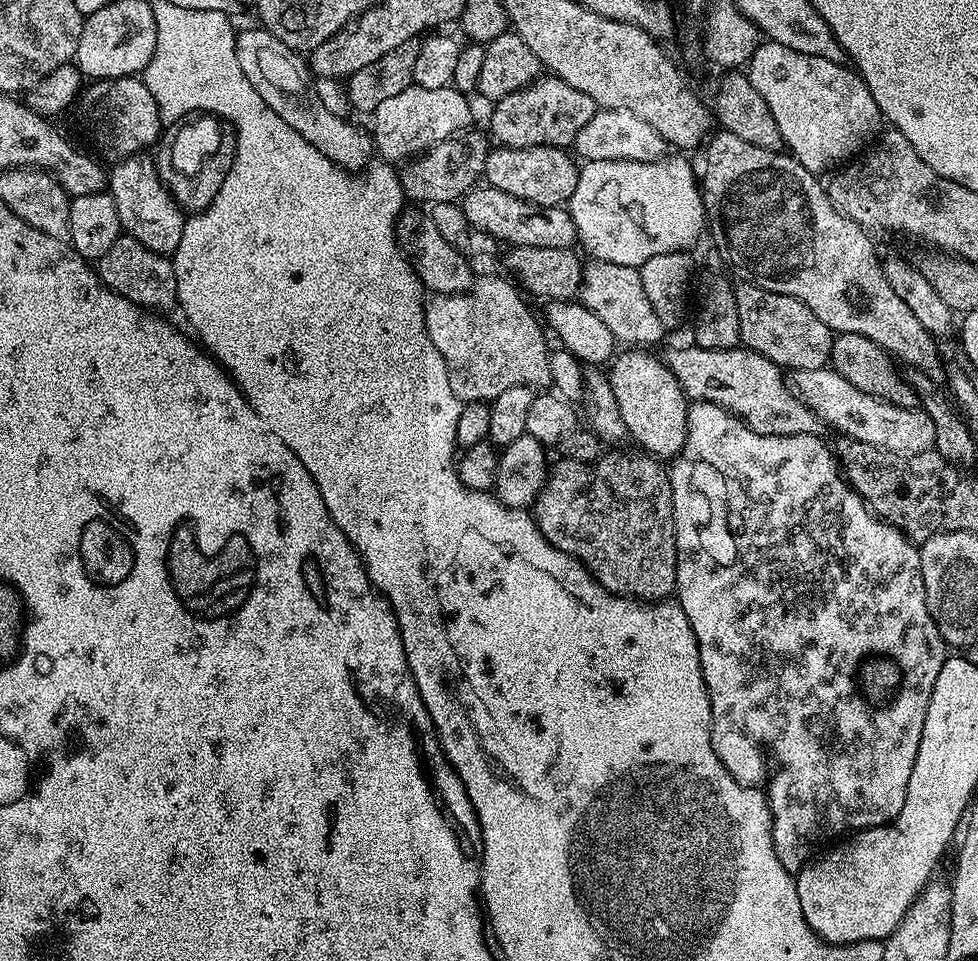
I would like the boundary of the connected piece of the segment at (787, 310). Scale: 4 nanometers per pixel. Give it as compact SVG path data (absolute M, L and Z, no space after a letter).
M740 282L735 285L738 302L738 330L740 344L754 350L782 370L801 372L818 370L832 359L832 329L798 298L766 290L757 284Z

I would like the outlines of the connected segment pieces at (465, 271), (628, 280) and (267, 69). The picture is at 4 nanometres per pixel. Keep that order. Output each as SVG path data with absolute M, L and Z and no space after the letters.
M408 206L396 217L396 243L412 263L420 283L429 293L438 296L453 296L466 292L474 283L469 257L459 252L434 226L434 218L423 207Z
M601 260L589 263L584 269L584 283L580 286L578 298L585 307L602 318L603 324L621 345L652 346L648 344L656 344L666 336L662 322L658 322L658 314L654 314L654 306L650 306L650 298L646 298L646 286L642 286L639 268Z
M263 26L255 27L248 28L245 32L243 30L237 31L236 50L238 64L242 66L246 78L250 80L255 90L262 96L266 105L274 110L274 114L278 114L278 118L282 118L282 122L286 122L286 126L298 130L298 134L302 134L303 140L314 145L322 155L330 158L333 164L345 170L367 168L374 156L374 141L371 135L365 129L363 132L358 125L343 120L338 113L331 112L324 105L323 98L316 93L316 88L312 85L314 75L309 68L309 61L301 53L294 51L290 46L286 46L286 42L278 42L278 38L274 38L274 34L267 32Z

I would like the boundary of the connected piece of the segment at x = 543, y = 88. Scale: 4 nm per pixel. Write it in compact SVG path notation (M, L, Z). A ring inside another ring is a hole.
M551 74L541 75L533 84L514 90L514 94L506 94L506 98L495 101L491 108L492 117L488 120L492 127L491 139L505 148L550 146L567 149L575 145L576 136L598 110L590 94L574 90L570 82L562 82L562 78Z

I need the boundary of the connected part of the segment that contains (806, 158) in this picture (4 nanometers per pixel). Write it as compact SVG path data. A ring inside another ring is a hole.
M764 42L748 61L746 75L754 90L758 90L762 98L766 98L766 106L770 106L774 122L778 122L780 139L786 148L788 144L787 151L803 168L813 174L828 171L831 173L837 166L863 153L881 135L882 117L878 102L874 102L874 94L870 94L870 90L864 85L864 79L851 67L835 64L832 60L814 54L790 50L790 46Z

